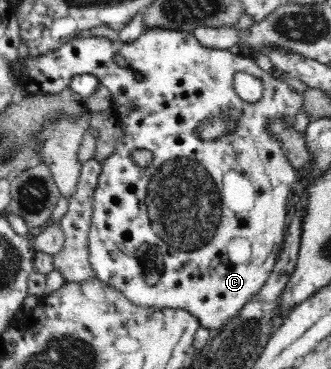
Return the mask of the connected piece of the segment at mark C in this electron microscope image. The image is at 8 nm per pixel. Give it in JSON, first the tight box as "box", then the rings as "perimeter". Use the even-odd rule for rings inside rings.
{"box":[17,28,304,335],"perimeter":[[[146,28],[133,42],[122,42],[121,40],[111,41],[107,37],[93,36],[89,33],[82,34],[81,37],[75,36],[67,44],[60,47],[55,52],[41,56],[41,58],[27,58],[25,66],[21,68],[21,74],[17,80],[19,93],[24,91],[30,96],[41,94],[58,94],[65,87],[69,87],[71,80],[81,74],[89,74],[97,77],[103,86],[107,86],[112,95],[112,109],[116,118],[121,123],[121,137],[117,138],[115,152],[108,155],[102,162],[103,172],[101,172],[97,188],[93,193],[93,214],[91,224],[89,224],[89,236],[87,236],[87,249],[89,249],[89,263],[93,269],[93,275],[103,284],[119,291],[125,298],[129,299],[135,306],[151,307],[154,310],[165,310],[164,308],[173,308],[174,310],[185,310],[199,321],[199,327],[207,328],[212,335],[222,331],[231,320],[241,316],[245,304],[256,295],[261,287],[271,276],[274,264],[277,262],[282,242],[285,234],[285,216],[287,216],[288,196],[291,192],[291,186],[296,182],[296,171],[289,162],[284,144],[275,138],[268,130],[268,126],[273,121],[283,119],[285,123],[293,126],[295,117],[301,114],[304,108],[304,93],[299,93],[284,81],[272,78],[269,73],[262,70],[256,60],[246,54],[231,54],[224,49],[204,48],[198,43],[191,31],[175,31],[168,28]],[[237,72],[247,72],[255,78],[263,81],[264,91],[261,100],[257,102],[247,102],[235,92],[235,74]],[[209,117],[234,117],[241,118],[239,130],[233,132],[233,136],[223,137],[218,141],[203,142],[195,136],[197,125]],[[135,150],[149,150],[152,154],[152,161],[149,166],[142,168],[138,166],[132,153]]]}

